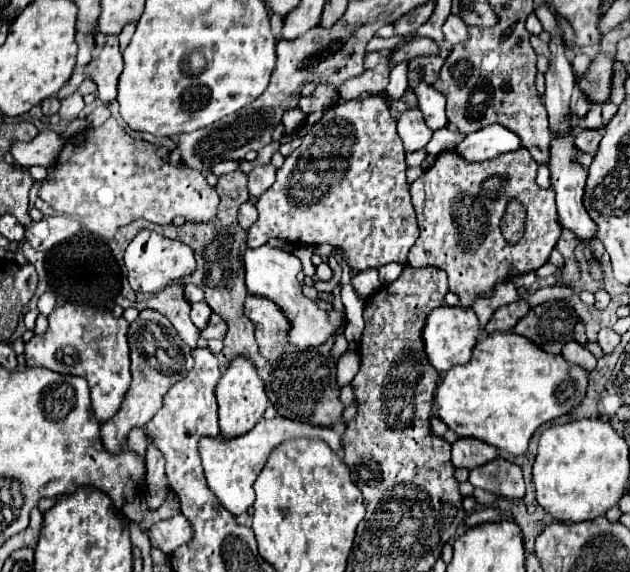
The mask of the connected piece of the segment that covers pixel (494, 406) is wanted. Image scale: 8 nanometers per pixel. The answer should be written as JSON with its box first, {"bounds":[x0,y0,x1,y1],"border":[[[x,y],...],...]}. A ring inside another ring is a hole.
{"bounds":[434,333,588,455],"border":[[[492,333],[478,339],[472,359],[444,373],[434,395],[434,415],[458,437],[480,439],[512,455],[528,449],[532,433],[546,421],[572,411],[586,395],[588,373],[568,365],[562,355],[540,351],[516,333]]]}

